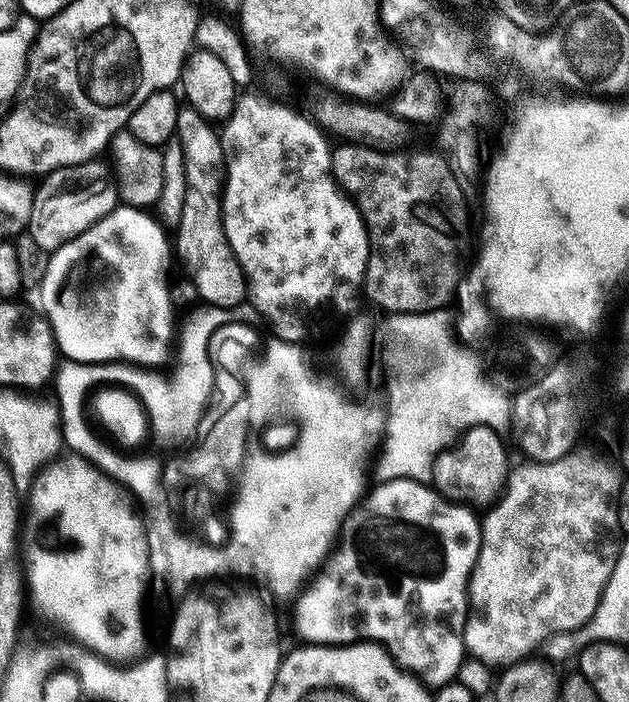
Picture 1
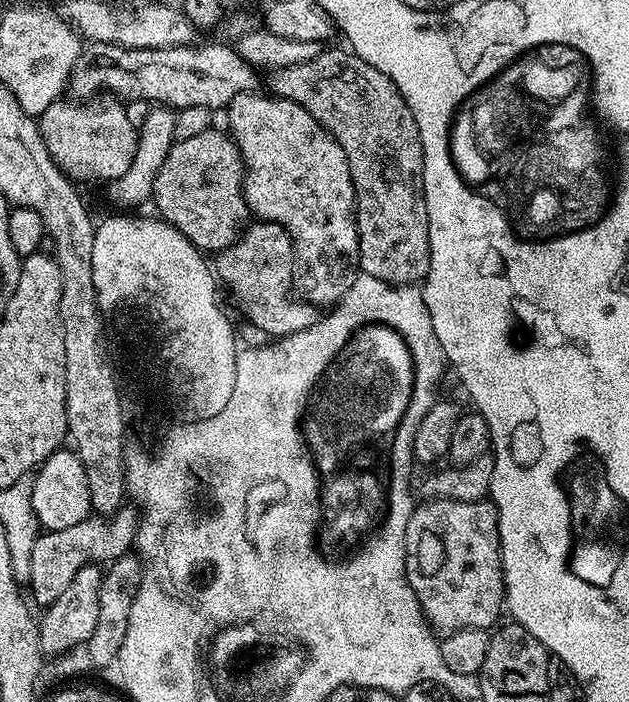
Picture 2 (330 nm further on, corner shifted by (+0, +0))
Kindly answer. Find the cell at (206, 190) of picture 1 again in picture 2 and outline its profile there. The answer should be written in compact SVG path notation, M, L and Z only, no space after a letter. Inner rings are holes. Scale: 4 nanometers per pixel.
M254 222L239 238L215 257L214 272L219 283L232 291L240 312L268 338L289 336L314 326L318 319L315 304L305 304L294 295L294 253L290 234L280 224Z

